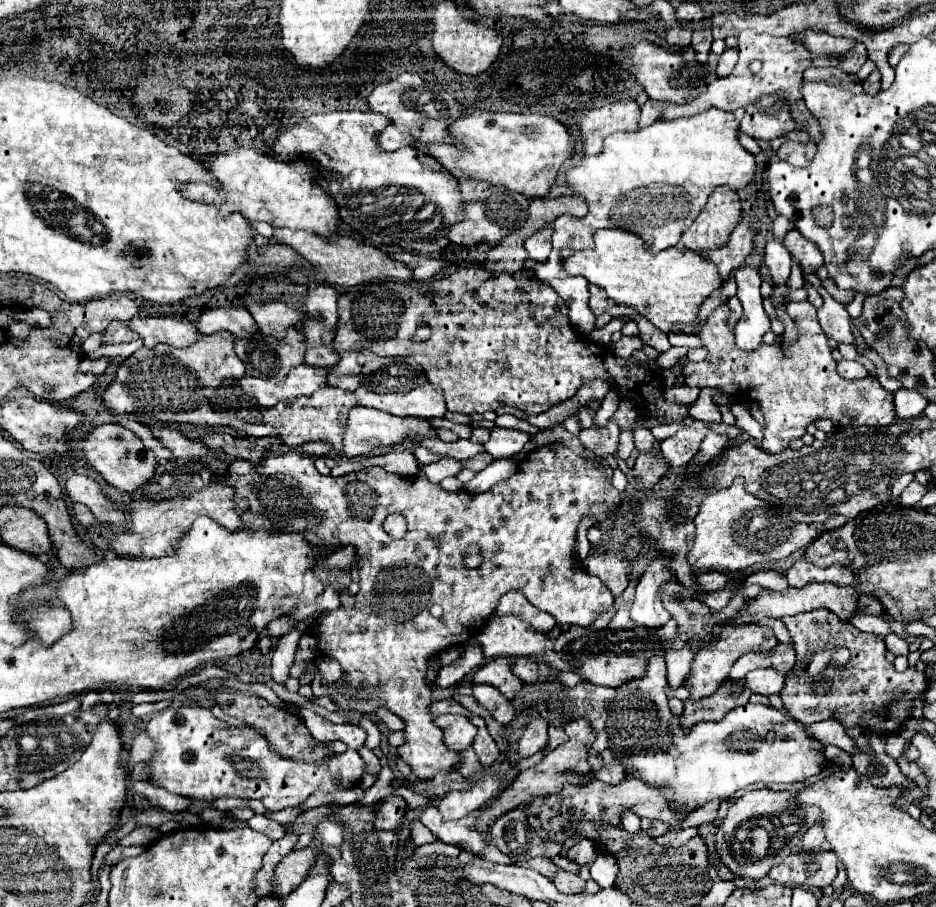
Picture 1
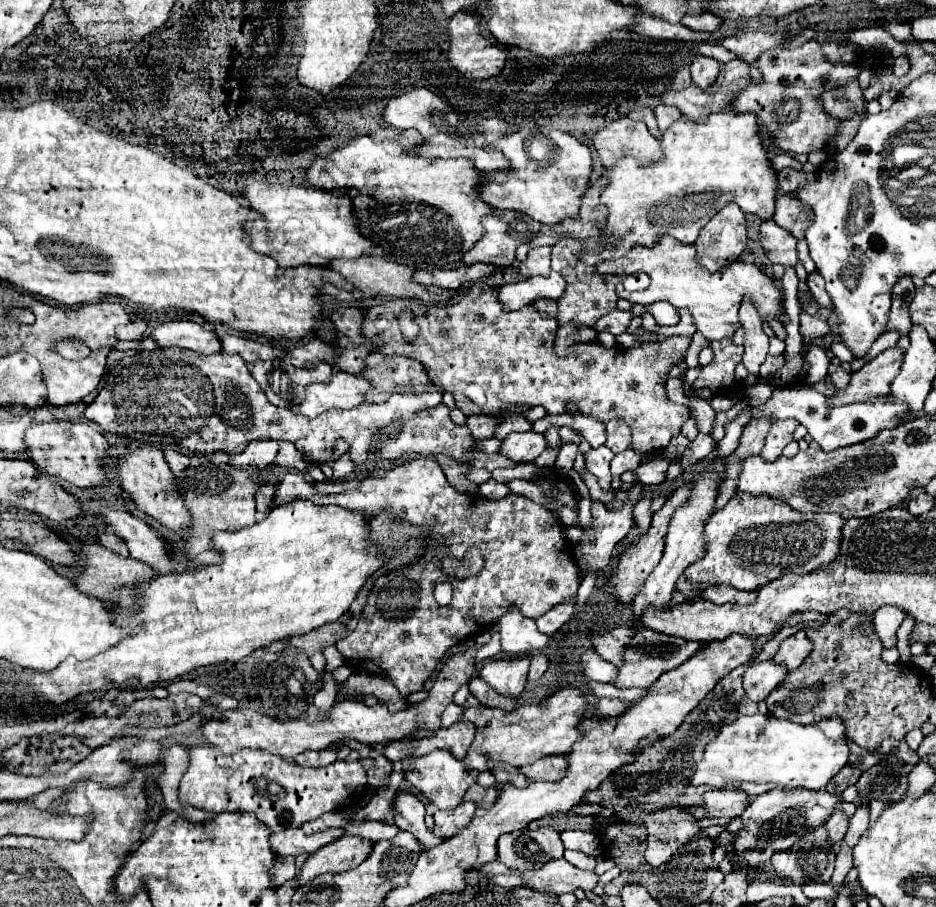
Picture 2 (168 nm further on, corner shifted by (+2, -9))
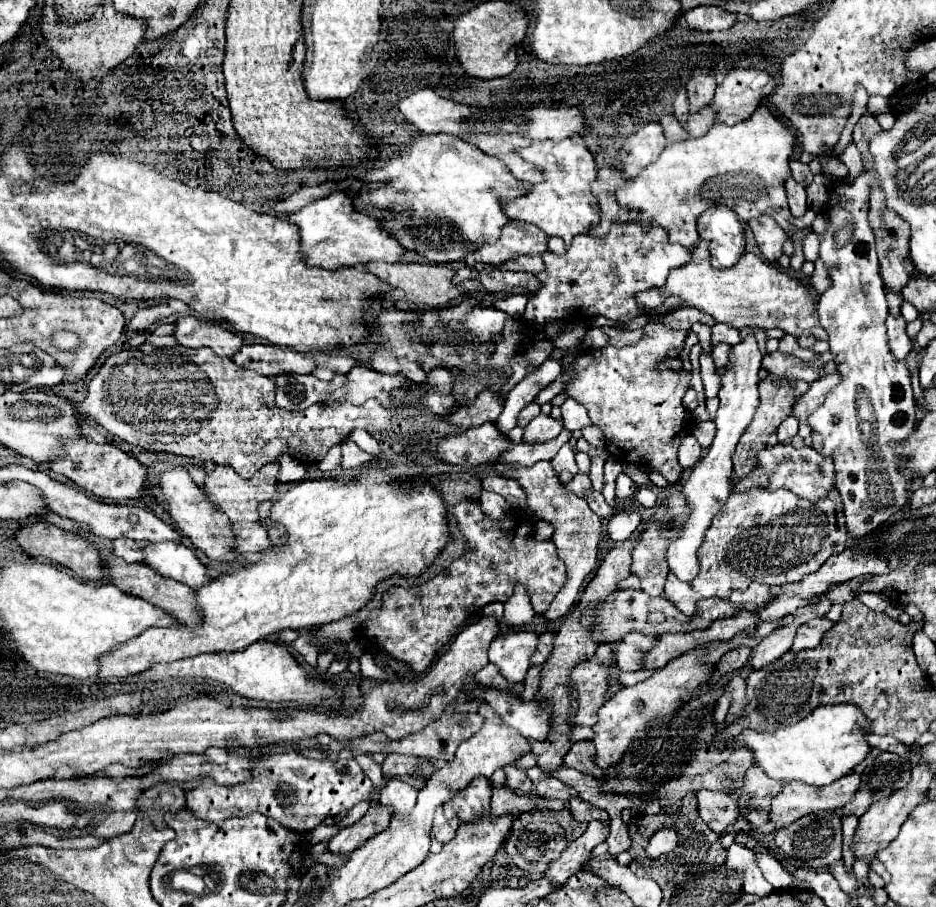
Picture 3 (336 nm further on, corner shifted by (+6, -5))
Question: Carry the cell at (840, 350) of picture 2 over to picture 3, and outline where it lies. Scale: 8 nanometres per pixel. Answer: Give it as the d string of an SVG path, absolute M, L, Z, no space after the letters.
M699 241L699 245L691 249L691 253L693 253L691 263L671 273L673 277L667 279L665 291L651 289L647 293L639 293L637 301L647 307L657 307L665 297L677 295L691 307L697 307L699 311L711 315L717 323L727 323L737 329L781 327L785 333L793 337L815 335L817 339L827 339L827 333L817 323L815 299L811 297L809 287L803 285L801 281L761 261L755 253L745 253L739 259L739 263L731 269L715 269L709 259L707 243L703 241Z

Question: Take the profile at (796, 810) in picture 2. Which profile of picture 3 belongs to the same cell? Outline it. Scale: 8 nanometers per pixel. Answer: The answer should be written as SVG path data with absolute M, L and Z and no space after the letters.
M849 773L849 775L837 779L831 785L825 785L825 787L815 787L815 785L805 785L805 783L799 783L799 781L789 781L789 783L783 785L783 791L773 797L771 821L775 823L775 827L785 827L785 825L791 825L793 821L797 821L803 815L845 807L845 803L849 803L853 799L855 791L859 789L859 783L861 783L861 777L857 773Z

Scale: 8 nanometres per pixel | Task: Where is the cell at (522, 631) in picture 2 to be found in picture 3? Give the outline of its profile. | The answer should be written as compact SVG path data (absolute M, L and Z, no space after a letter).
M515 585L513 595L505 601L505 625L511 629L519 629L525 627L533 621L533 607L531 607L531 597L527 595L527 589L523 585Z

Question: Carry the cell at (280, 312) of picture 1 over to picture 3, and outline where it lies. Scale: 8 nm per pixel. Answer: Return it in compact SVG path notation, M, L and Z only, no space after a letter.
M317 353L315 359L317 359L317 369L313 375L323 381L329 381L337 373L349 373L357 365L357 361L351 357L335 357L327 353Z

